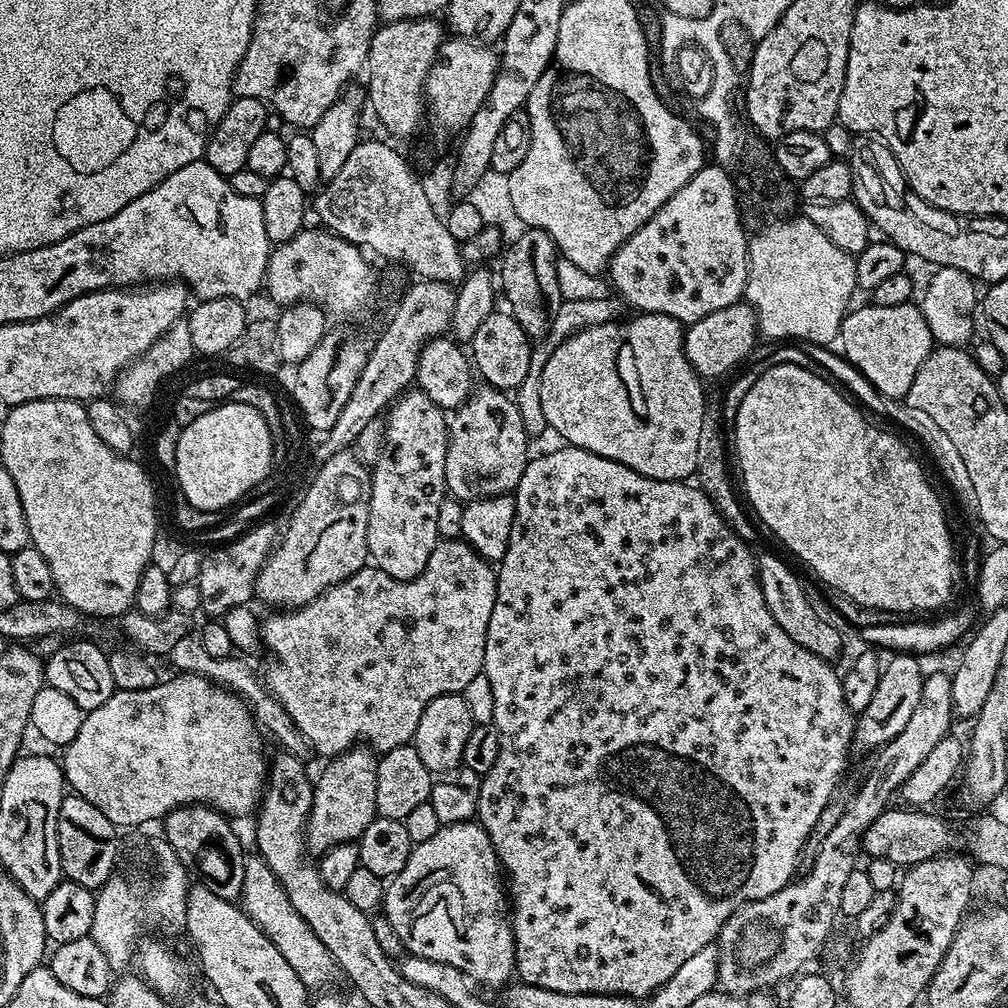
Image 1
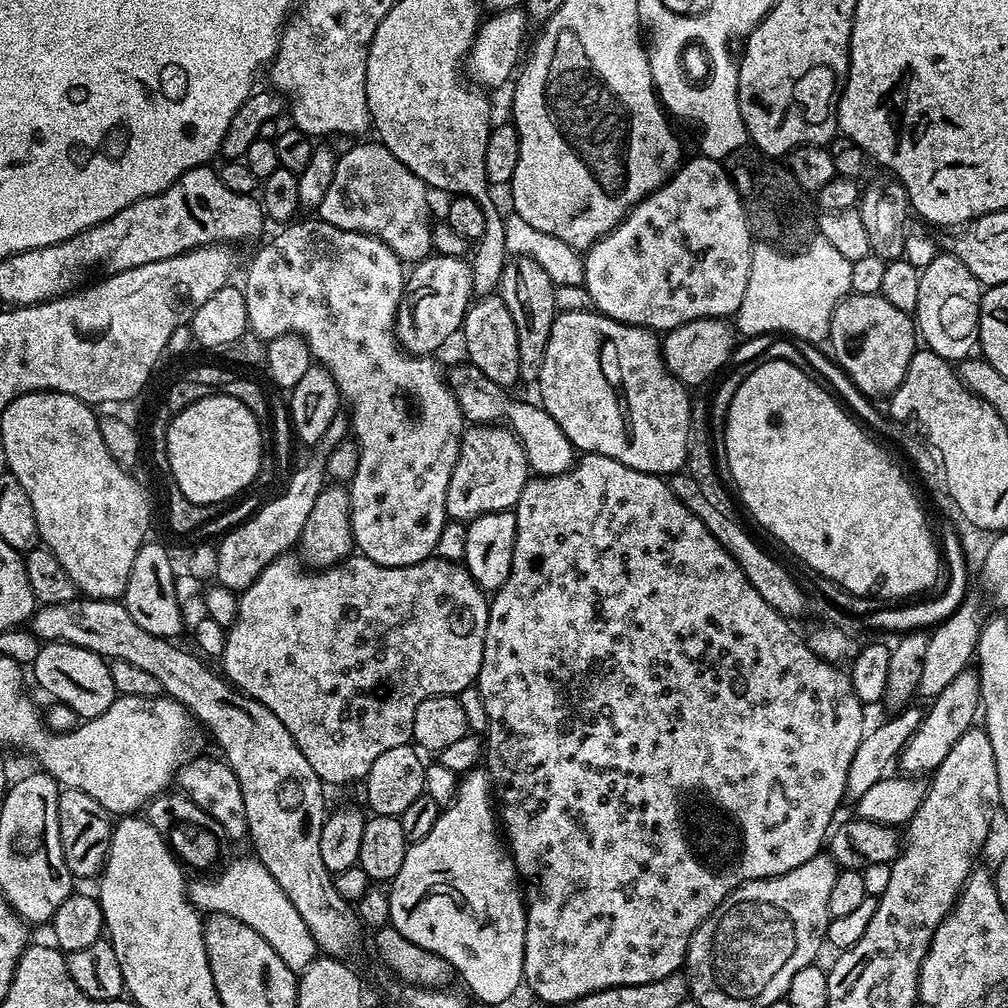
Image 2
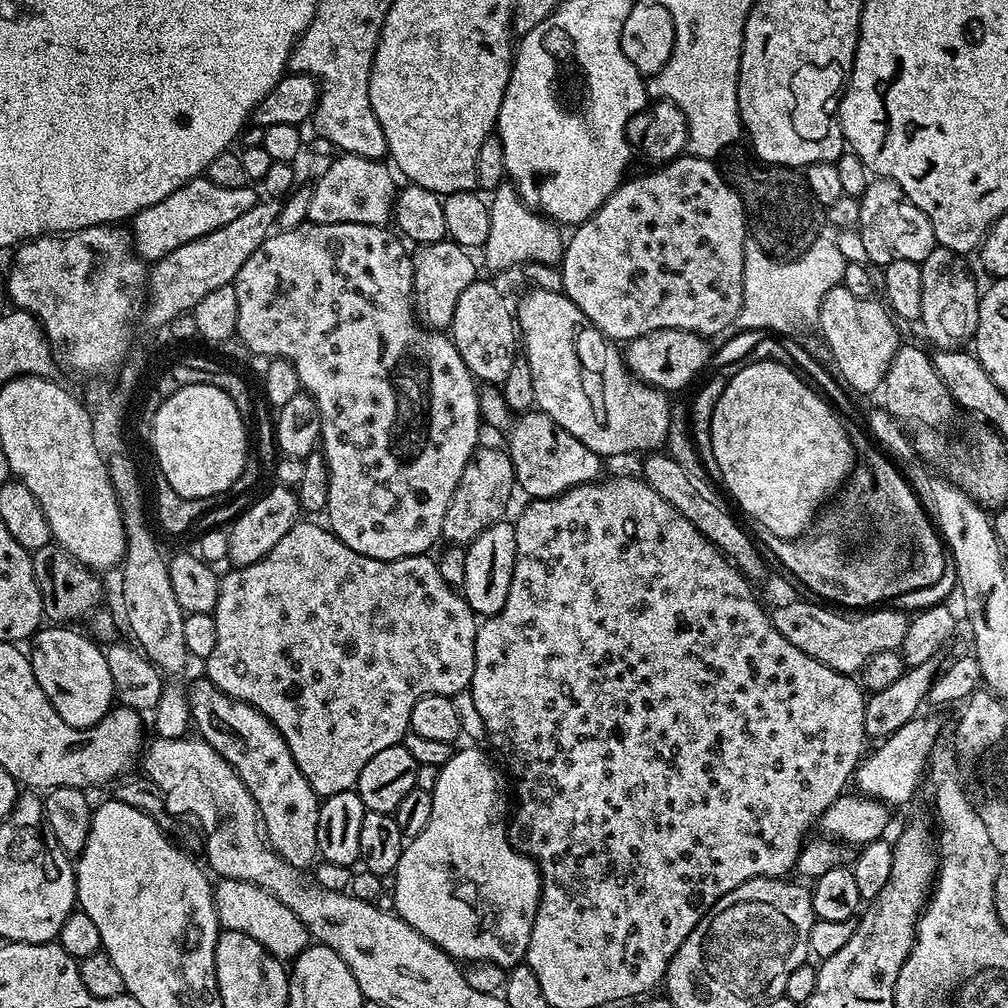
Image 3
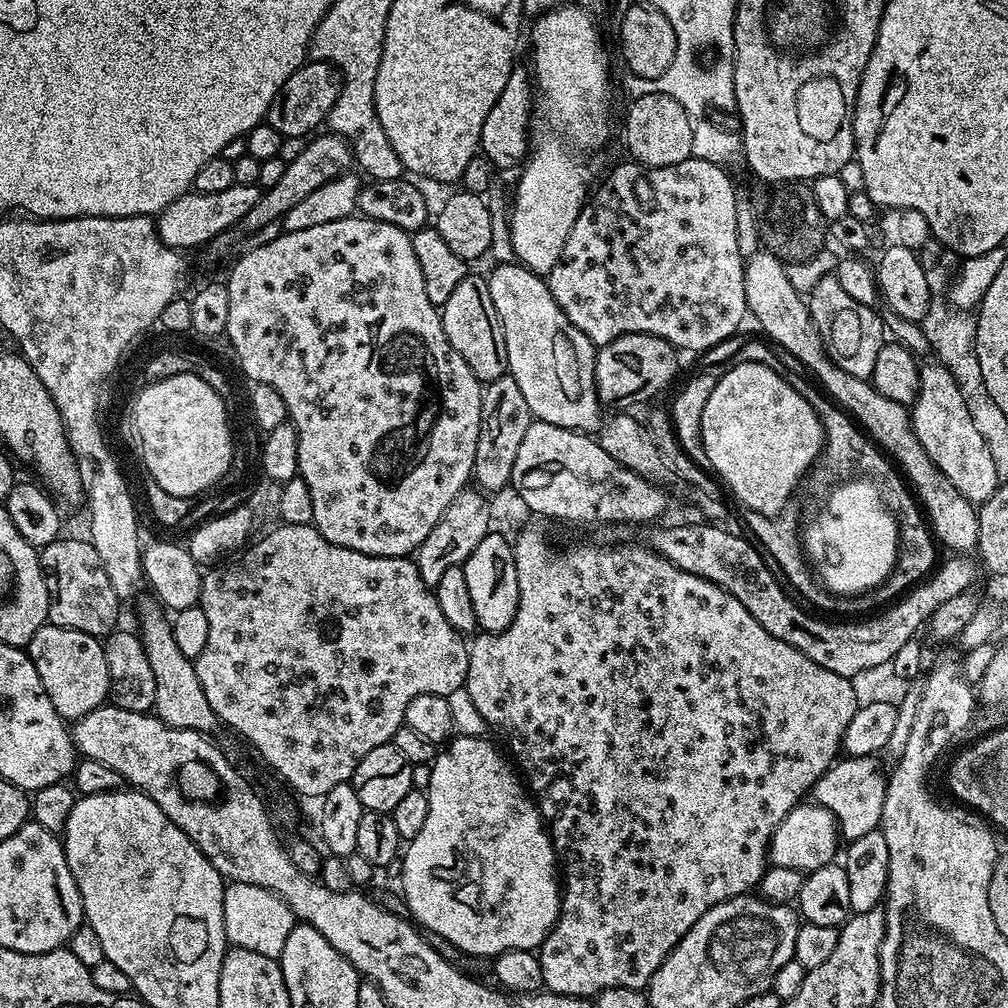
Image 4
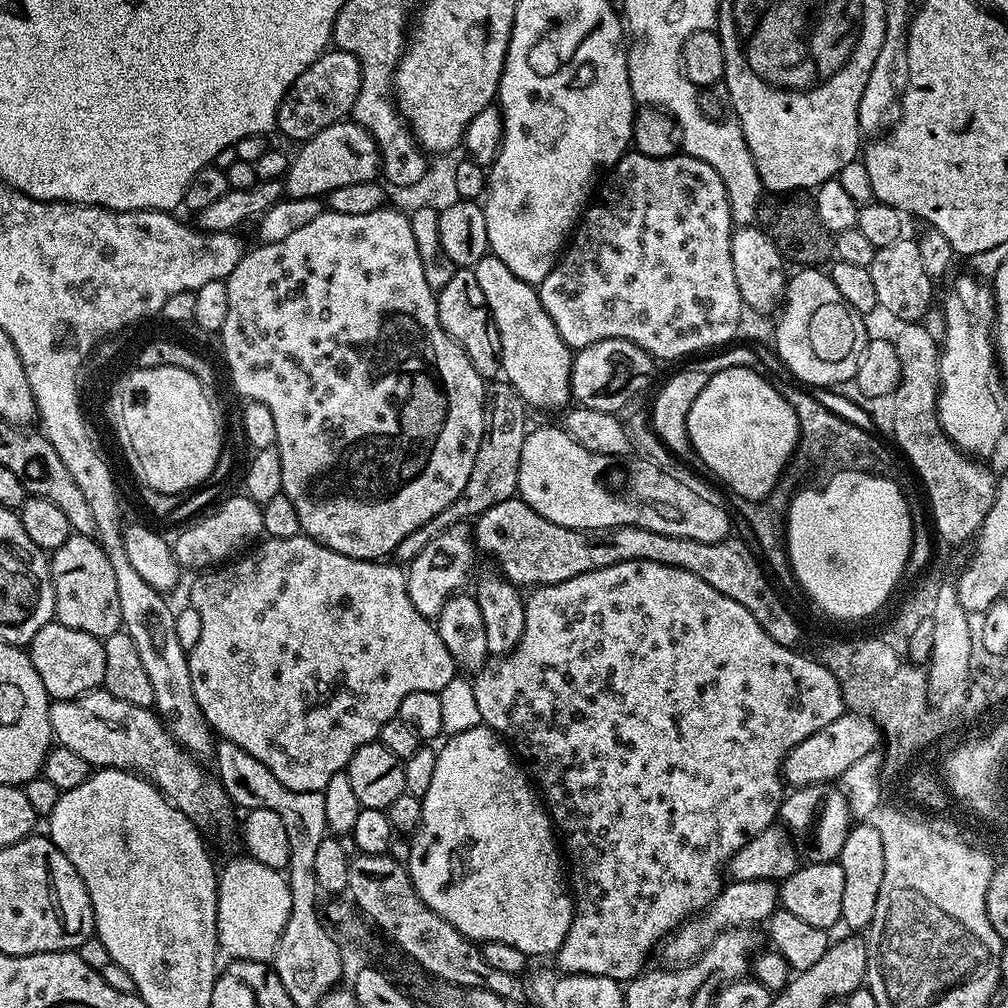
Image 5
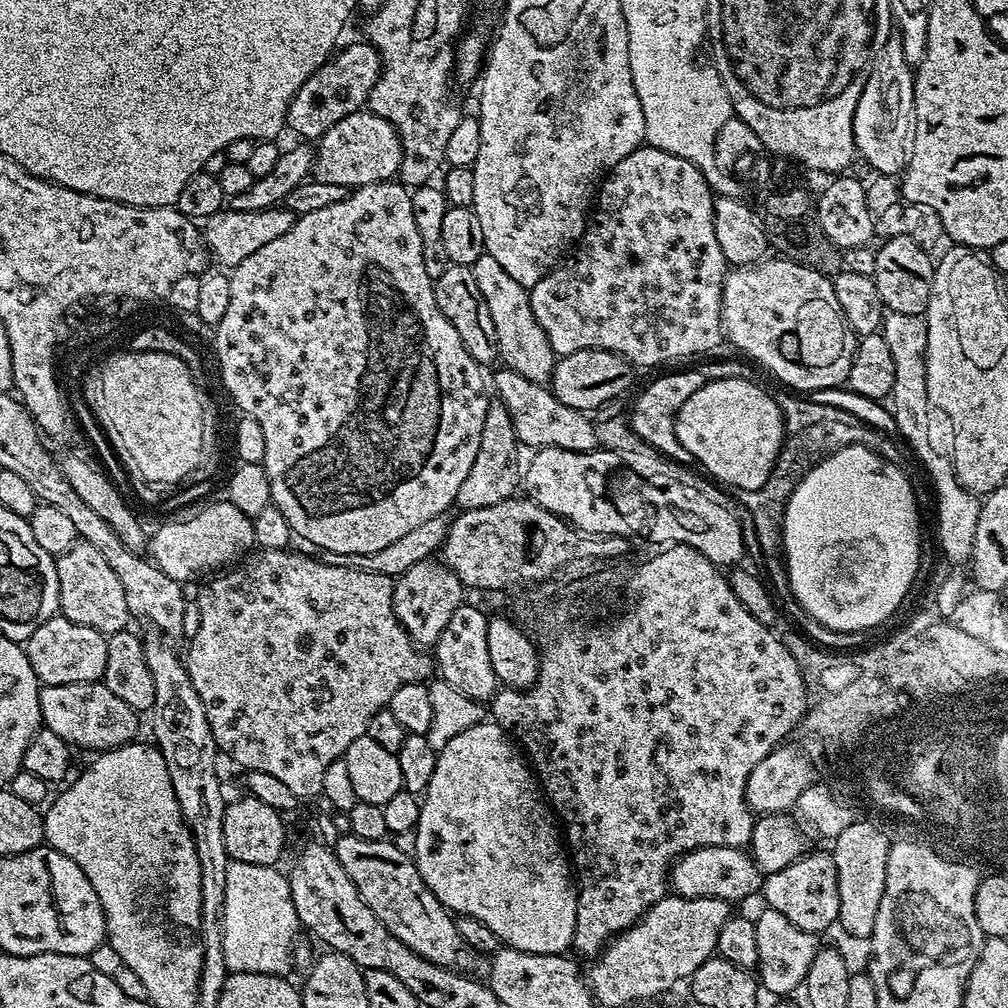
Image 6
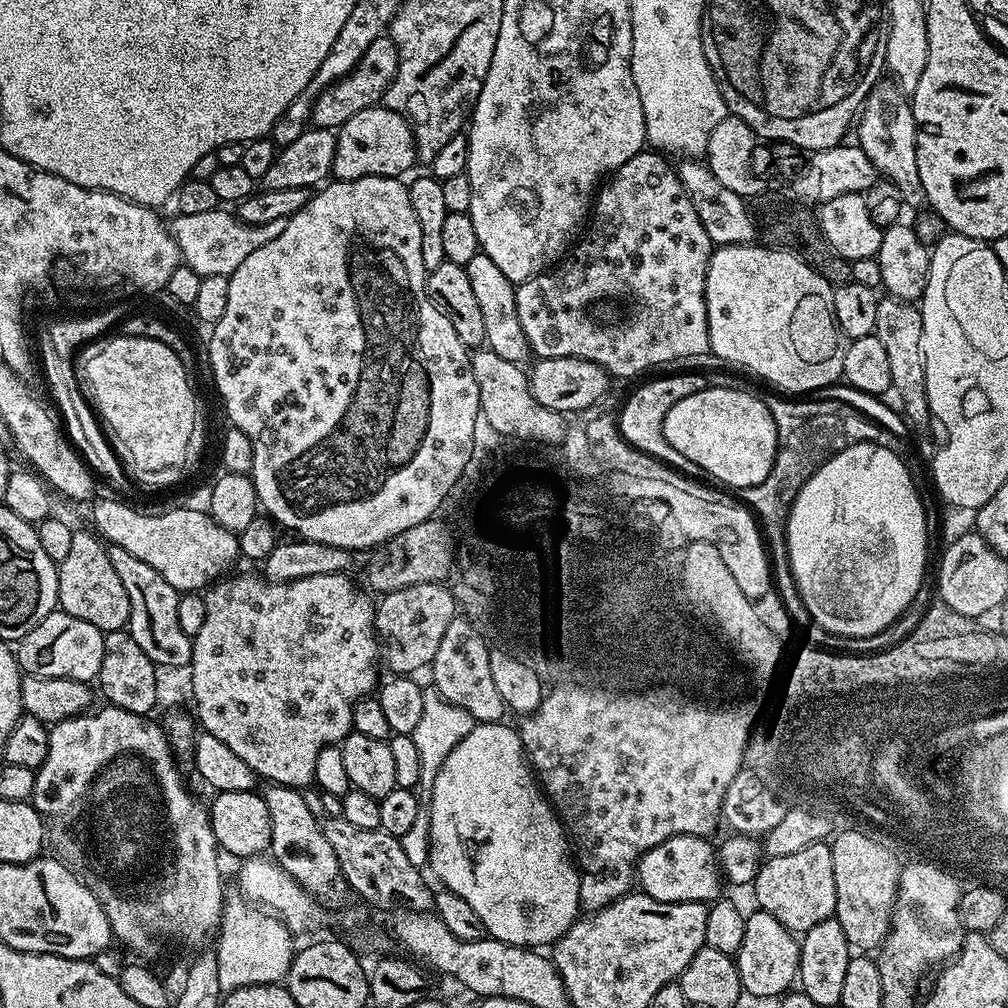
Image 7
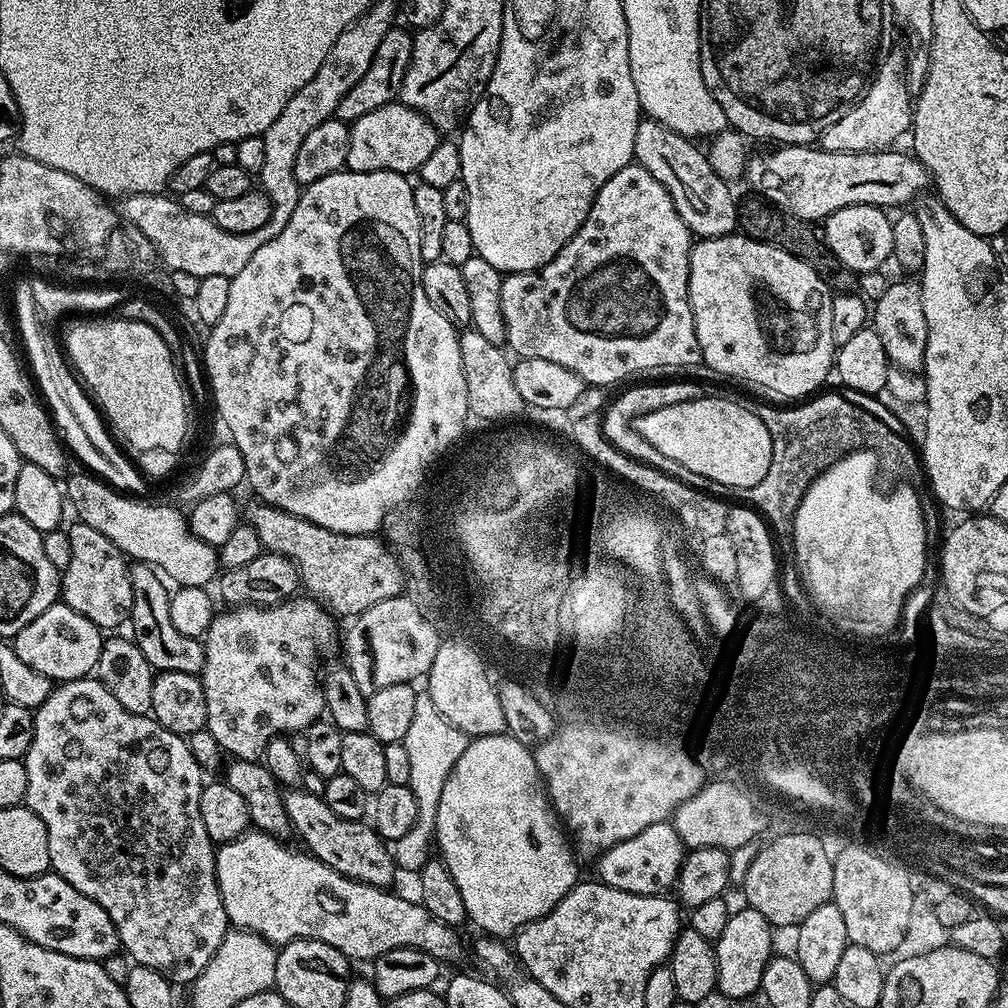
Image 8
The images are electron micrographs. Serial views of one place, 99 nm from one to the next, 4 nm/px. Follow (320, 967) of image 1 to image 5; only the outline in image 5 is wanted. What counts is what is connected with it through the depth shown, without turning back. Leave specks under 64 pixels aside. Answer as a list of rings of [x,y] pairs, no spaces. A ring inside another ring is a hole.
[[[251,858],[232,860],[218,872],[218,914],[216,915],[216,939],[219,947],[232,960],[271,961],[276,954],[276,947],[282,938],[286,918],[290,918],[292,899],[287,875],[281,869],[262,866],[262,862]]]

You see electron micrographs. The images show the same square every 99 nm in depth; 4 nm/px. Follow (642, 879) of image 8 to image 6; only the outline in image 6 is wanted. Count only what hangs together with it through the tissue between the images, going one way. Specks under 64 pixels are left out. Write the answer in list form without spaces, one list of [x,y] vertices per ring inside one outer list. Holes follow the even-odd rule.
[[[712,844],[709,848],[696,848],[673,863],[670,869],[670,888],[675,895],[691,900],[722,898],[735,902],[761,891],[762,874],[756,869],[756,861],[743,847]]]

